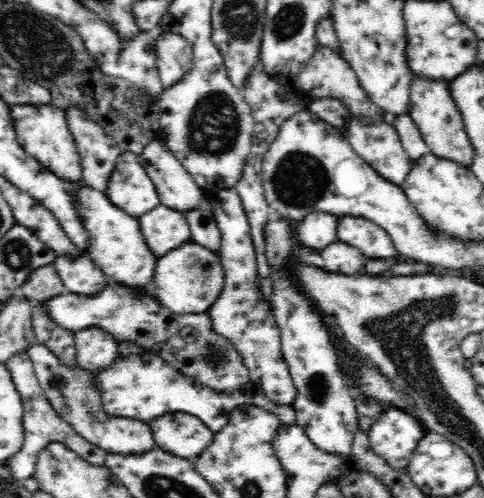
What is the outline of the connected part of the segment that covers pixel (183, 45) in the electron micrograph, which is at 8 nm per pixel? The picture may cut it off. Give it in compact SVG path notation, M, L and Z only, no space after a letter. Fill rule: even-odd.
M174 33L156 34L157 67L164 89L184 80L192 68L193 50L186 38Z

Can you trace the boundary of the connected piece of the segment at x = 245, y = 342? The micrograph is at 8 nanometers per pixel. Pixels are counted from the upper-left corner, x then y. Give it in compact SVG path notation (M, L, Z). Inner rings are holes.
M232 187L209 195L206 205L212 210L221 234L218 253L224 271L223 292L220 292L216 302L207 311L212 320L212 329L230 341L240 354L249 370L251 386L261 390L272 402L291 405L296 398L296 387L281 352L281 331L272 307L261 300L256 275L256 253L242 199L235 187Z

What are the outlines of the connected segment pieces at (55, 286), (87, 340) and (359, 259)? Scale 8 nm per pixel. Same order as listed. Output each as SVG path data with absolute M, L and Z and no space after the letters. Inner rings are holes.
M52 264L40 266L30 272L20 286L18 293L33 303L40 304L57 295L69 293L64 287L60 275Z
M100 328L75 333L76 366L94 374L110 367L118 357L118 341Z
M334 242L320 249L319 255L324 260L325 269L330 272L340 272L346 275L363 274L368 258L356 247L344 242Z

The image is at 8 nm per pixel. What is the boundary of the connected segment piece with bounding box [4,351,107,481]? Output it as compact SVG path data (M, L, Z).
M25 351L21 354L13 355L4 364L8 367L8 371L10 371L10 376L12 377L12 381L14 381L16 390L23 404L23 445L22 448L4 464L12 473L12 476L15 476L20 481L33 477L39 452L44 450L46 445L50 443L64 444L66 448L76 452L78 456L87 460L90 464L104 467L107 452L91 442L88 442L85 438L82 438L68 422L59 418L58 413L54 410L51 402L46 398L45 392L34 374L33 363L29 360L27 352Z

